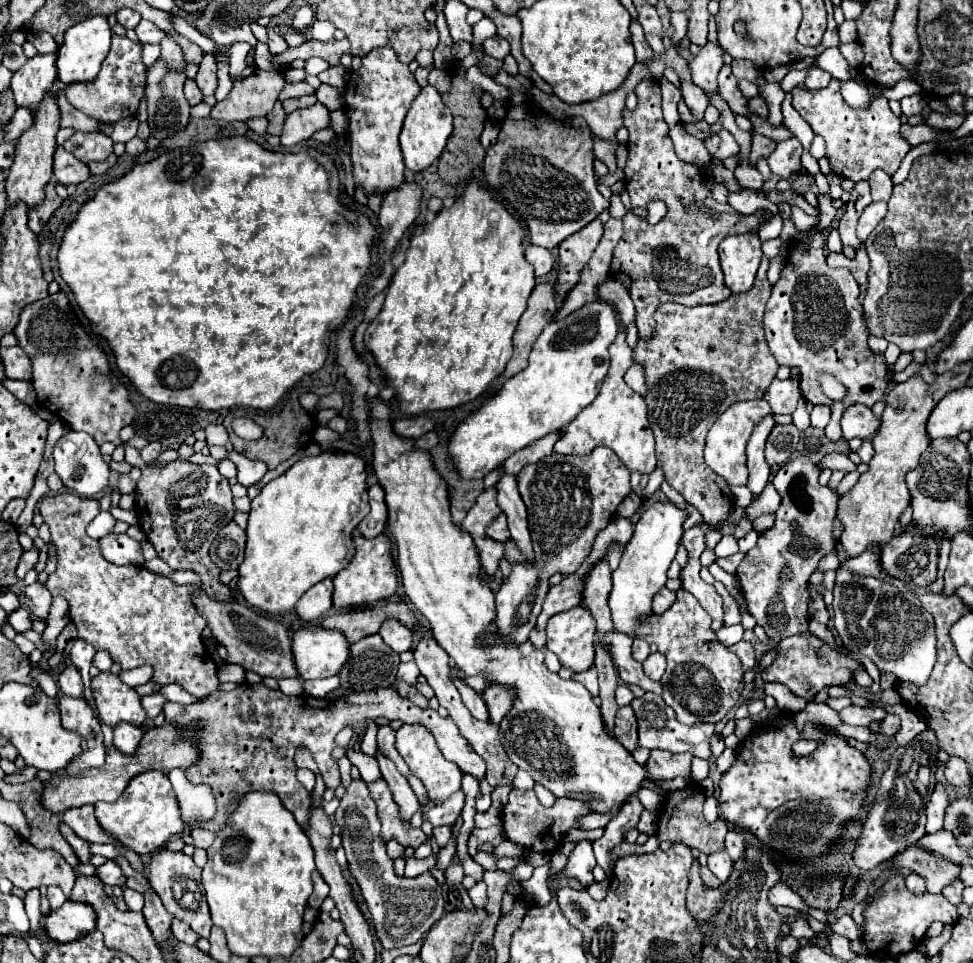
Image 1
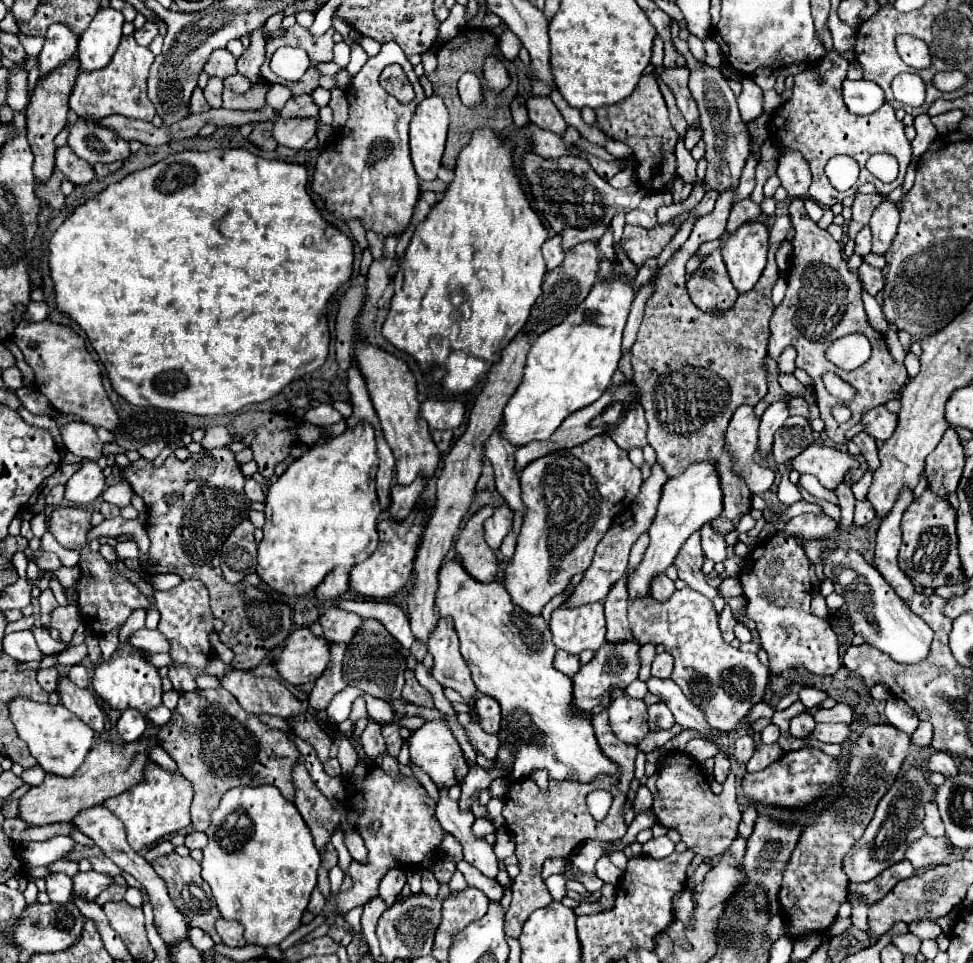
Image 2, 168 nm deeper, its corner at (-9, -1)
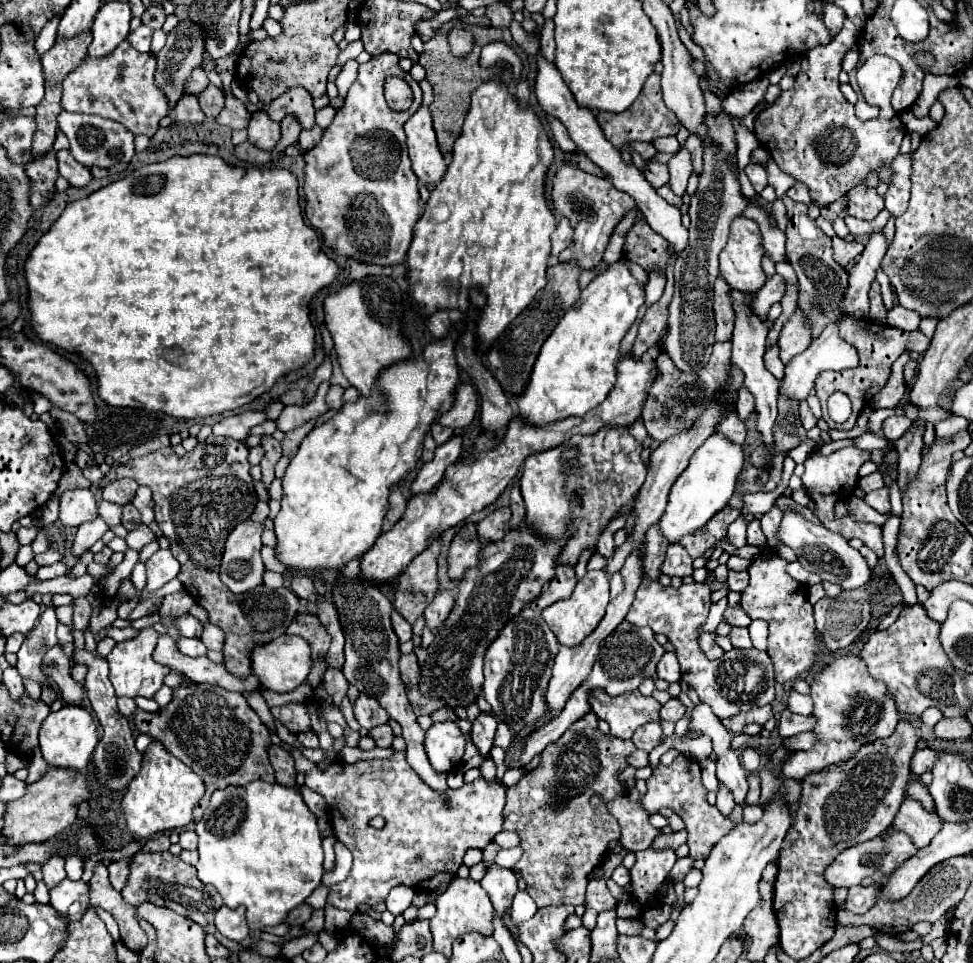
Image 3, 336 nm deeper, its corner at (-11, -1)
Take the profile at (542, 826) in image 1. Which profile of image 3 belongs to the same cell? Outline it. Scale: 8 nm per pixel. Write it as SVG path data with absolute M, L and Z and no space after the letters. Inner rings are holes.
M586 713L558 741L546 745L536 769L528 771L514 787L508 787L504 829L520 835L524 851L512 871L526 881L528 893L538 907L584 903L588 873L602 865L608 843L616 841L620 833L614 817L606 813L604 801L620 793L618 775L628 767L626 757L634 749L632 741L604 735L598 729L598 717ZM594 795L602 799L598 809L590 805Z

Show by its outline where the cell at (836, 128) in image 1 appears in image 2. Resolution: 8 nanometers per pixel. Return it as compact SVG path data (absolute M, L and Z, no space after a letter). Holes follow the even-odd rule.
M830 49L828 55L824 57L824 61L816 63L814 71L802 71L802 73L798 73L794 77L796 83L794 83L794 89L792 89L792 97L788 101L784 101L776 109L776 113L772 115L772 123L770 123L770 137L772 137L772 141L780 141L782 145L798 149L804 155L804 159L808 161L810 171L812 171L810 197L816 199L818 203L826 205L826 207L842 203L842 199L846 199L850 195L856 195L858 187L864 185L864 183L872 183L882 195L888 195L898 185L902 185L906 167L908 167L908 163L912 159L912 145L910 145L910 141L904 135L904 123L896 119L894 109L888 103L884 107L880 107L870 117L856 117L854 113L848 111L848 107L844 105L844 99L842 99L842 83L846 79L846 71L848 71L848 61L842 59L834 49ZM816 75L824 77L824 83L818 85ZM840 153L854 157L858 161L858 165L860 165L860 179L856 181L856 185L852 189L848 189L844 193L836 191L832 187L832 183L828 181L826 173L824 173L826 163L834 155L840 155ZM874 153L890 153L890 155L894 155L898 159L900 173L898 173L896 181L882 183L880 179L876 179L866 169L866 161Z

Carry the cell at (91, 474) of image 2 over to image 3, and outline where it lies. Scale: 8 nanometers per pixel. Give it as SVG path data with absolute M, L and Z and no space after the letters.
M90 489L66 491L60 497L60 523L64 527L80 527L98 515L96 499Z

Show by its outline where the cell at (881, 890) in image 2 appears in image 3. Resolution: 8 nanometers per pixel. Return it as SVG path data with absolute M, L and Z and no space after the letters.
M872 885L870 889L866 887L850 887L848 889L848 897L846 897L846 911L852 913L866 913L876 901L874 901L874 889L878 889L878 885Z

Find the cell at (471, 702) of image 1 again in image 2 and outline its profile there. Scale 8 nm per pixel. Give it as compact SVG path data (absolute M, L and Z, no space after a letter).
M438 619L436 633L432 633L428 643L428 653L434 657L432 675L442 687L456 689L464 699L478 699L478 689L470 677L468 665L462 661L452 621Z

